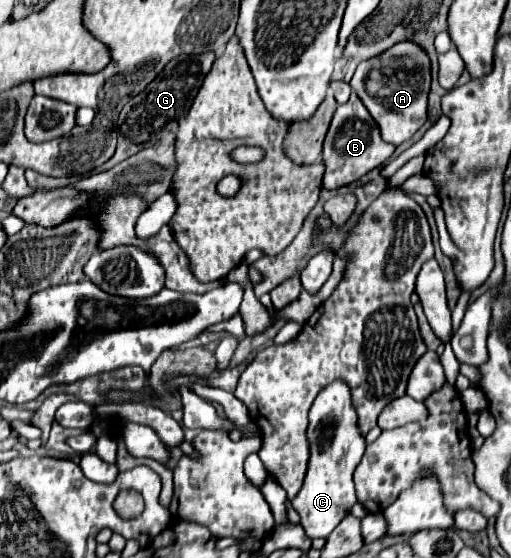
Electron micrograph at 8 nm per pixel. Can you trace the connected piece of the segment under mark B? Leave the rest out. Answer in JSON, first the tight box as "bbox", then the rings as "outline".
{"bbox":[323,92,395,190],"outline":[[[353,92],[347,104],[337,106],[337,112],[333,116],[333,122],[329,126],[329,132],[325,136],[323,144],[323,160],[325,160],[325,176],[323,176],[323,188],[325,190],[337,190],[341,186],[347,186],[373,168],[381,166],[391,154],[395,146],[387,144],[379,136],[379,128],[375,120],[369,116],[367,108],[361,104],[359,96]]]}

